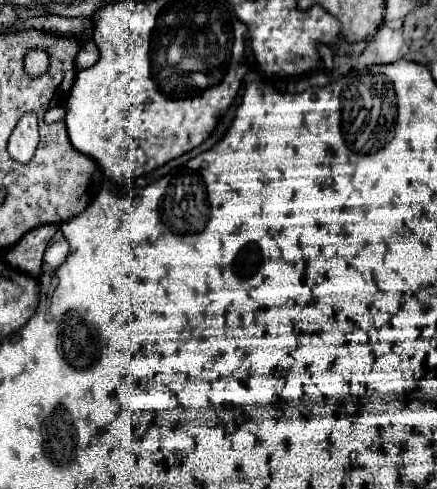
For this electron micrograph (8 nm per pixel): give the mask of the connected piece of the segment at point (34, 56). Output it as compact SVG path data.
M31 51L24 60L24 67L29 75L37 75L37 73L45 73L45 67L49 65L49 55L43 51Z

